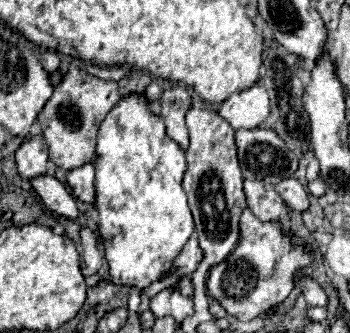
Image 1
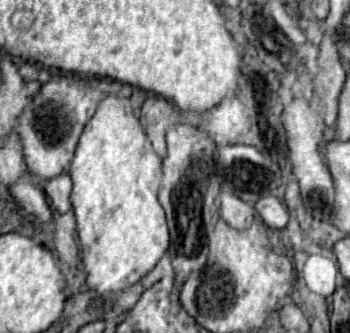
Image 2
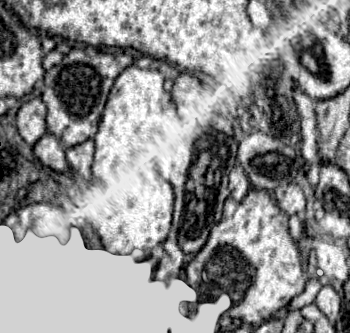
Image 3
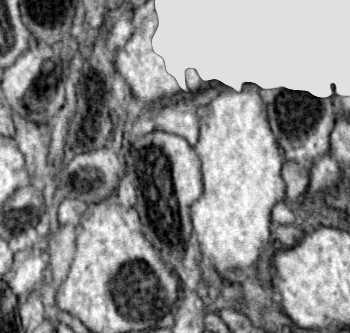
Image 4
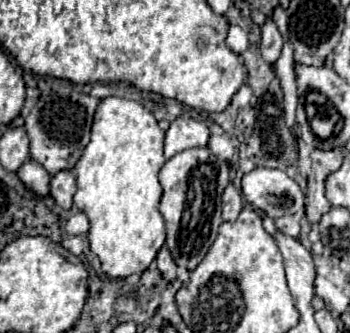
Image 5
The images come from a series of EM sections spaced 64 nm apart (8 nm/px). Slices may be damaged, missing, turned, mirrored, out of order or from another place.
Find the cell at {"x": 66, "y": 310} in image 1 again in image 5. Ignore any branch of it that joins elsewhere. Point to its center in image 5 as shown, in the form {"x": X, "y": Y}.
{"x": 35, "y": 288}

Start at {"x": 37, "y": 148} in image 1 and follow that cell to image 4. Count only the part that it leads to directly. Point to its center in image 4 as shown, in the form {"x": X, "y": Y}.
{"x": 346, "y": 142}

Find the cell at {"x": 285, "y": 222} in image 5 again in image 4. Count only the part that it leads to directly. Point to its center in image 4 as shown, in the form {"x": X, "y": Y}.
{"x": 70, "y": 211}

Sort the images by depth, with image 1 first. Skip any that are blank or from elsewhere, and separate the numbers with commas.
1, 2, 3, 4, 5

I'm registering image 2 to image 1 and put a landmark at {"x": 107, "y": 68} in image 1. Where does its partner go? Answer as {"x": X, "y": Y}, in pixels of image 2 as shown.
{"x": 87, "y": 80}

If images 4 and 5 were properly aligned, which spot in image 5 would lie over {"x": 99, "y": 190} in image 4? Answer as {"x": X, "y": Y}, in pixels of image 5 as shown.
{"x": 260, "y": 206}

